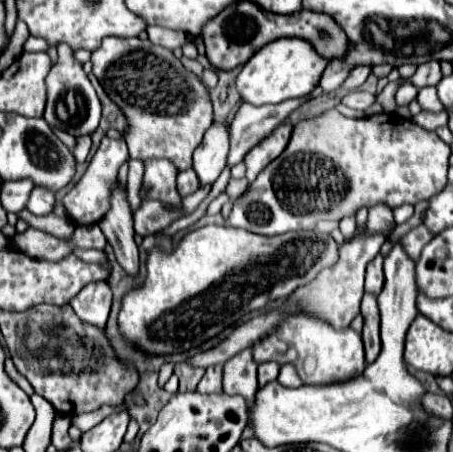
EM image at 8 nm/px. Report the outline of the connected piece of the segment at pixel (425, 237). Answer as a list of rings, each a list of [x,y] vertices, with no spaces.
[[[421,224],[421,226],[413,228],[407,236],[403,236],[401,242],[403,242],[405,252],[407,252],[413,260],[417,260],[419,254],[421,254],[421,250],[423,250],[423,246],[425,246],[431,238],[433,238],[433,234],[431,234],[431,232]]]

